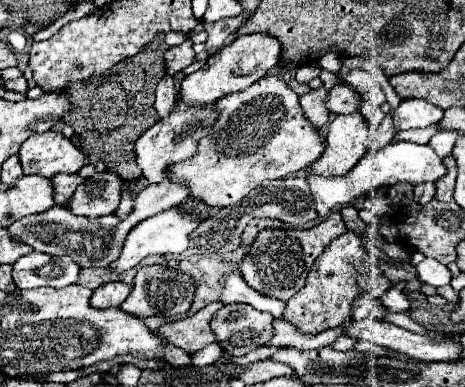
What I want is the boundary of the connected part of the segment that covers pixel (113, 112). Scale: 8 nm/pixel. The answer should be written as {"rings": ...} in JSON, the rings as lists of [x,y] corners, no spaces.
{"rings":[[[163,34],[155,36],[153,44],[149,44],[141,54],[119,62],[113,74],[109,72],[101,78],[91,78],[91,82],[75,82],[65,88],[65,92],[71,92],[75,110],[69,112],[63,122],[69,124],[79,136],[81,148],[89,162],[101,160],[109,172],[119,174],[121,178],[125,178],[125,182],[141,178],[133,146],[135,140],[159,120],[153,104],[155,86],[165,76],[163,54],[169,50],[163,38]]]}

